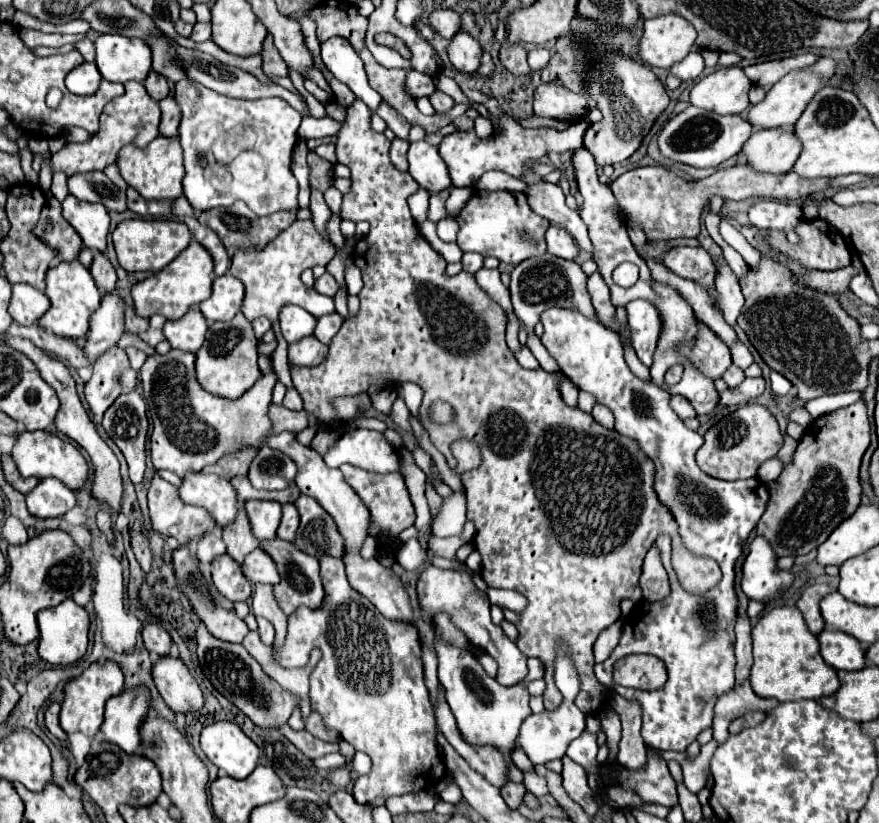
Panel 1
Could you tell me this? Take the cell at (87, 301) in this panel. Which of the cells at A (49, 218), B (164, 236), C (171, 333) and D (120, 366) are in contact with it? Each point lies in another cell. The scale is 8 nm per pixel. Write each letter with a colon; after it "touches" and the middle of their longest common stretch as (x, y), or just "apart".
A: touches (67, 261)
B: apart
C: apart
D: apart

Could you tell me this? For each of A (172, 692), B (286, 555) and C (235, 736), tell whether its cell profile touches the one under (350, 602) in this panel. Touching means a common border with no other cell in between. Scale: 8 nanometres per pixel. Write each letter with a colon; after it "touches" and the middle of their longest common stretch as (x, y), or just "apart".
A: apart
B: touches (323, 590)
C: apart

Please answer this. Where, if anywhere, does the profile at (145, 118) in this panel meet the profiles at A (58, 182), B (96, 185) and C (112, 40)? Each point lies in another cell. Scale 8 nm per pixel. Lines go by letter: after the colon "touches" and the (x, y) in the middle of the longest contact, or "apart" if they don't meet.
A: touches (61, 171)
B: touches (85, 171)
C: touches (134, 80)

